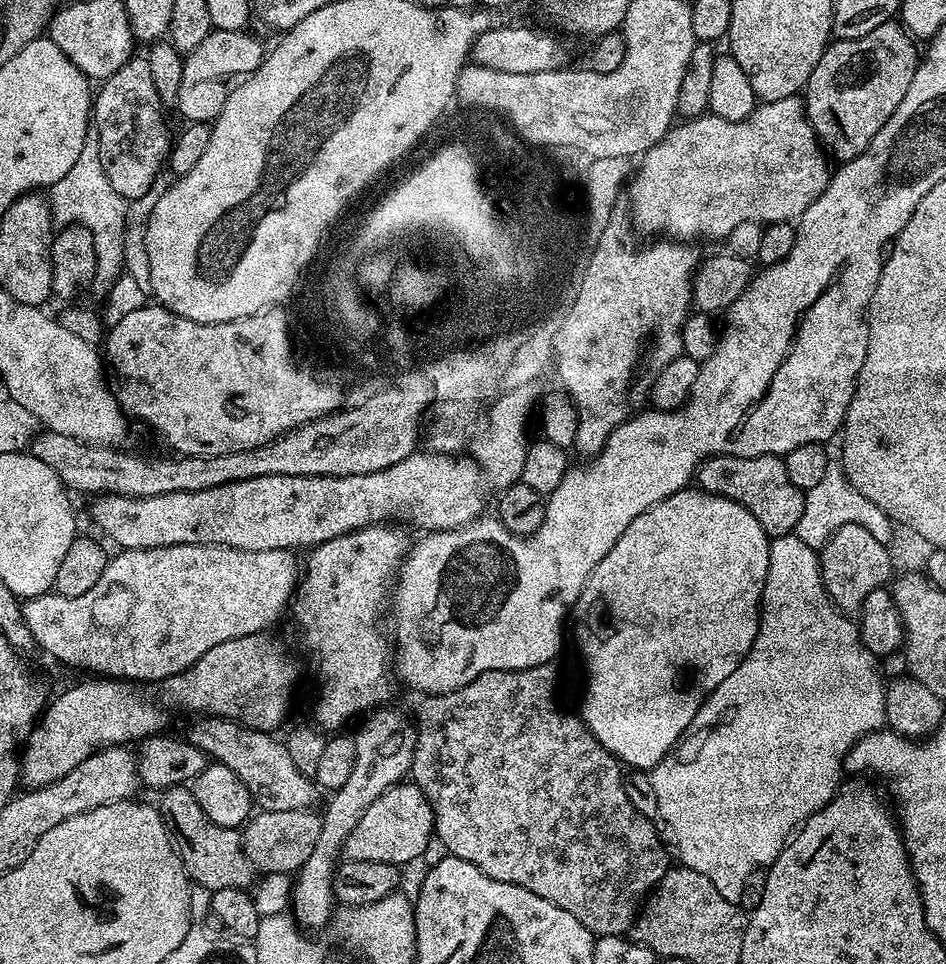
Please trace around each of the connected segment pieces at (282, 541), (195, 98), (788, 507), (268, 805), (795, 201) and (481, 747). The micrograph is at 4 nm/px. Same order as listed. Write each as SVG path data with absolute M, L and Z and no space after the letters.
M414 451L402 458L402 462L394 462L394 466L374 474L263 476L201 492L171 492L150 498L100 494L93 499L96 501L92 504L92 520L120 550L165 548L175 544L220 544L238 550L296 550L299 544L325 544L359 528L369 528L371 524L403 522L428 532L465 528L484 508L485 485L477 465L471 459L455 464L451 455L424 452Z
M213 30L208 37L203 39L200 46L183 57L181 86L178 89L175 107L185 116L183 118L185 121L211 122L215 120L217 114L226 106L226 98L231 94L232 89L241 80L251 76L254 70L258 70L258 66L265 58L266 48L263 48L250 33L251 31L248 30L242 32Z
M711 456L698 469L698 484L703 491L725 496L750 510L769 538L793 535L798 518L802 518L804 492L790 482L779 456Z
M201 715L186 732L186 739L198 750L202 750L205 757L225 764L250 790L257 809L266 812L278 810L311 809L316 800L317 785L313 777L302 774L290 762L290 750L283 739L275 740L272 732L257 732L244 724L237 724L235 720L223 720L221 716Z
M799 95L761 103L749 116L741 120L727 120L726 118L705 114L685 119L680 123L669 128L667 134L654 147L648 149L639 157L638 163L640 165L637 168L635 165L634 171L631 173L630 183L626 188L626 198L628 194L628 200L632 203L630 224L635 231L637 228L640 232L656 232L652 234L659 234L661 237L671 238L677 242L700 242L696 240L702 239L703 236L708 240L716 240L719 236L720 239L727 238L730 230L734 230L734 226L738 226L738 222L754 222L761 226L795 222L808 209L810 202L814 202L814 198L818 198L822 194L822 190L826 190L830 179L829 161L826 159L825 149L808 120L808 115L804 113L804 101Z
M555 663L543 664L542 666L534 666L526 670L494 670L482 674L478 678L474 678L474 682L470 682L466 686L462 686L453 692L443 694L428 694L423 697L424 700L420 704L420 709L417 710L414 720L416 723L416 749L414 750L414 758L412 759L411 779L424 792L425 798L430 802L432 807L432 819L434 821L434 836L437 841L441 840L445 844L447 851L451 855L462 858L466 862L470 862L474 866L478 866L478 870L482 870L482 874L486 874L490 878L494 878L498 882L510 882L514 886L522 886L526 890L530 890L530 894L538 894L538 898L546 898L546 902L554 902L554 906L558 906L562 910L566 910L566 914L574 914L574 918L578 918L578 922L582 922L582 926L586 926L586 930L590 930L593 937L599 938L602 936L623 936L631 929L636 917L642 907L641 900L647 897L648 893L656 887L658 881L664 877L670 867L668 861L668 852L664 849L664 844L660 841L660 836L656 833L656 828L651 819L642 814L638 814L638 810L634 810L634 806L630 802L630 798L626 798L626 783L625 773L622 771L622 765L615 756L610 754L610 750L606 750L606 746L602 746L602 742L598 742L598 738L594 738L594 734L588 727L585 726L583 719L579 715L576 716L570 709L564 708L564 704L560 701L560 696L556 693L556 667Z

